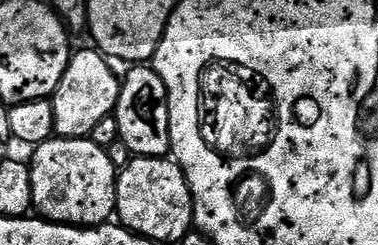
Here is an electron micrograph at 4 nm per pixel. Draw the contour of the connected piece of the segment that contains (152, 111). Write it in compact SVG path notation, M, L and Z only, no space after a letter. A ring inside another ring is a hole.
M135 64L131 70L121 78L119 87L119 99L115 105L113 117L119 129L119 141L125 144L125 148L131 150L132 155L141 158L165 158L170 155L171 145L169 144L169 104L165 84L161 84L161 76L157 76L154 68L147 64Z

